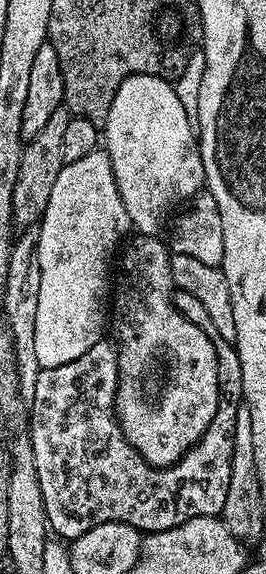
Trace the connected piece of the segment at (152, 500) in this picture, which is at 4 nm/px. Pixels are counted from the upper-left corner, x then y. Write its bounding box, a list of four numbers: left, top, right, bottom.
[30,339,244,543]

